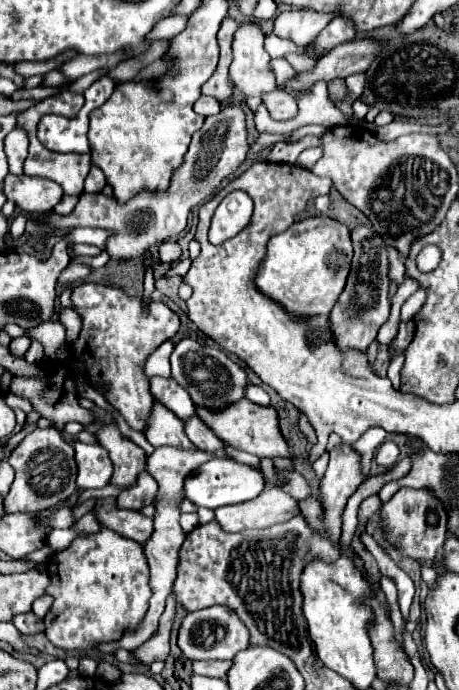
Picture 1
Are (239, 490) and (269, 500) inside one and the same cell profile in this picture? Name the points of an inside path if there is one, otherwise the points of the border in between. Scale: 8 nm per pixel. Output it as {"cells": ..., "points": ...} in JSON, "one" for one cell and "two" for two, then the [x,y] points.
{"cells":"two","points":[[214,511],[223,506],[239,505],[254,501],[255,498],[259,497],[259,494],[263,493],[263,490],[266,490],[266,487]]}

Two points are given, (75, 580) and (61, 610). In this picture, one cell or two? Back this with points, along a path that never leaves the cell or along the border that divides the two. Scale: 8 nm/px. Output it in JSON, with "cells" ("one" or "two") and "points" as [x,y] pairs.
{"cells":"one","points":[[60,607]]}

